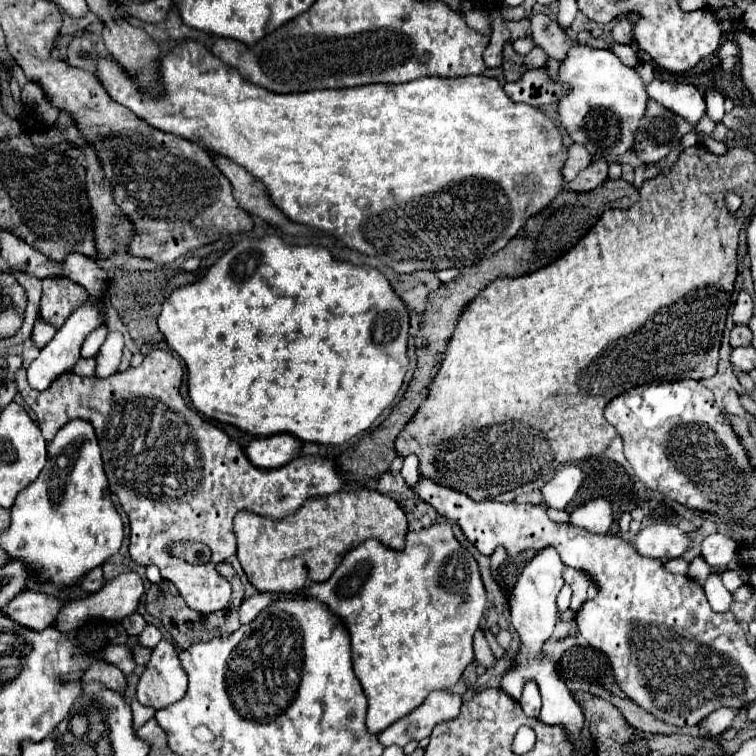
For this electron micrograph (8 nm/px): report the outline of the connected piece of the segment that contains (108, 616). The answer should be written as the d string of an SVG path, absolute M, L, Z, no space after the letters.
M130 571L130 573L122 573L112 581L106 581L104 589L94 593L92 597L86 599L78 599L78 601L68 601L62 605L62 611L58 611L58 619L54 621L56 627L60 627L60 631L74 631L74 627L82 625L82 619L102 619L102 621L122 621L124 617L128 617L130 613L134 613L138 609L138 603L144 595L144 581L138 573Z

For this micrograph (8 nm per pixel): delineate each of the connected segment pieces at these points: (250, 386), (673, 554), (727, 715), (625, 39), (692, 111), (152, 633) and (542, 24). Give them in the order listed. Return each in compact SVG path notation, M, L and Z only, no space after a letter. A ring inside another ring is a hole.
M268 235L260 241L244 239L238 245L234 245L208 269L208 273L200 281L174 289L170 293L170 297L164 301L160 317L158 317L158 329L164 335L166 343L186 363L188 395L198 413L202 413L210 419L218 419L222 423L234 425L240 431L256 435L256 437L288 433L288 435L296 435L296 439L300 439L300 441L310 441L310 443L320 443L320 445L342 445L344 441L352 439L354 435L366 431L376 421L376 417L392 405L396 393L402 387L404 373L408 367L408 355L406 355L408 327L410 327L410 323L408 323L406 305L392 291L390 283L378 269L354 267L350 263L336 261L330 255L330 251L324 247L286 245L276 235Z
M656 523L644 527L636 537L636 549L644 557L652 559L676 559L690 549L690 537L676 525Z
M718 709L714 711L710 717L704 718L704 721L698 725L700 727L700 735L702 737L716 737L722 731L726 731L730 727L730 723L734 721L734 717L738 715L740 709Z
M626 17L618 19L618 23L614 25L614 29L612 29L612 39L614 39L616 43L632 45L632 41L634 41L634 35L632 35L632 23L630 23Z
M652 79L646 91L652 99L662 103L666 109L682 115L690 123L698 123L706 111L702 93L690 83L670 83L662 79Z
M146 625L144 627L144 631L140 633L140 637L138 637L138 641L140 641L140 645L142 647L146 647L146 649L154 649L156 647L156 643L160 641L162 637L160 637L160 631L154 627L154 625Z
M531 12L530 25L532 25L532 39L536 37L536 45L542 47L548 57L560 61L566 59L568 49L574 45L574 39L558 25L556 19L544 15L544 13Z

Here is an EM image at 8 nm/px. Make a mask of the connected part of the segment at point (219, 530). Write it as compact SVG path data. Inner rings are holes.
M150 351L140 367L128 367L106 379L98 377L78 377L74 373L64 373L52 381L52 385L38 393L32 391L26 381L26 371L20 369L18 391L24 403L32 409L38 419L38 427L46 441L52 441L60 427L72 419L86 419L92 423L98 443L102 449L104 473L108 477L108 487L118 495L122 509L130 519L130 555L138 565L156 565L162 573L162 579L172 581L180 595L186 599L188 607L198 613L214 613L226 609L230 601L230 583L218 575L216 565L226 561L236 553L236 539L232 531L232 519L238 511L252 511L270 519L284 519L290 513L298 511L304 499L322 497L336 493L346 487L346 479L336 471L334 461L318 455L302 455L290 461L282 469L260 471L250 467L248 457L224 431L204 421L194 409L186 405L180 397L178 387L182 383L182 363L166 351ZM170 541L200 541L206 543L212 551L210 561L204 565L190 565L184 559L172 557L166 551Z

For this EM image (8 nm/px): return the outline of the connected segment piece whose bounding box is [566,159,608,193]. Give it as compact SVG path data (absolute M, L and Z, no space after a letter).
M596 159L574 181L570 181L566 187L570 191L582 193L582 191L592 191L592 189L600 187L606 179L608 179L608 163L604 159Z

